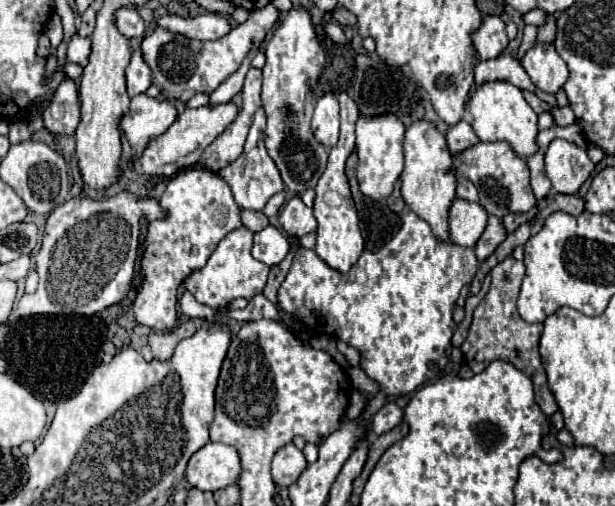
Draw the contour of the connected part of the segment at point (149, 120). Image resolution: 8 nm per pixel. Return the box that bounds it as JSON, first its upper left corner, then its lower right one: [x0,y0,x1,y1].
[121,93,177,157]

